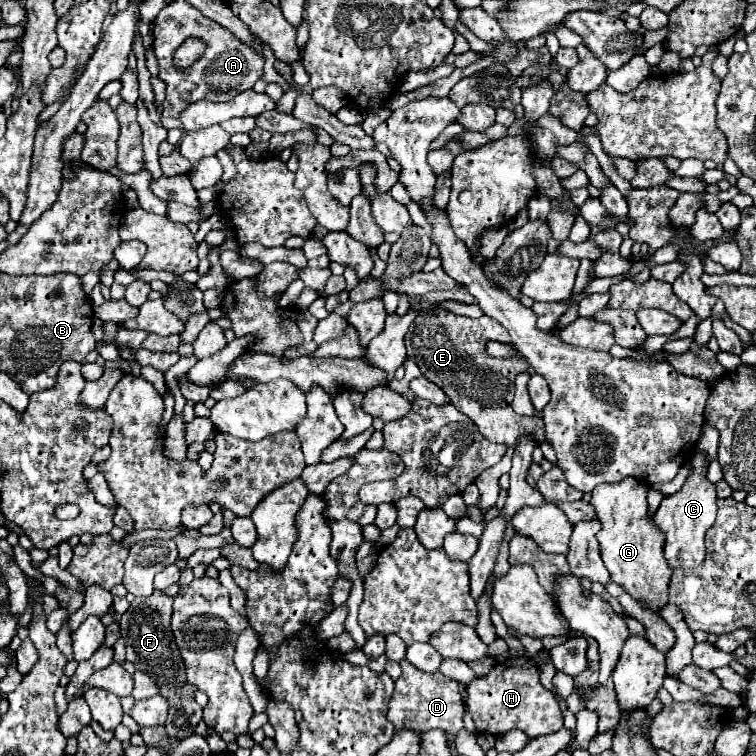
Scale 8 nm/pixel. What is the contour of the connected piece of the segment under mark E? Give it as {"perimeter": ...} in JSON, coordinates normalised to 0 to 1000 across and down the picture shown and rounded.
{"perimeter":[[[565,410],[554,413],[536,444],[538,474],[544,474],[560,497],[586,513],[594,532],[620,550],[634,571],[652,585],[681,590],[687,577],[702,574],[718,585],[718,558],[708,550],[687,550],[676,540],[679,529],[679,503],[687,492],[697,492],[697,476],[681,463],[671,474],[644,471],[644,452],[657,450],[663,455],[676,455],[673,439],[652,421],[636,418],[634,423],[604,418],[591,410]]]}

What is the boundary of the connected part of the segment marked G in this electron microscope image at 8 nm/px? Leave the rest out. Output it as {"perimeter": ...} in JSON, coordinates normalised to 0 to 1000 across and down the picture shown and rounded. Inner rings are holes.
{"perimeter":[[[835,632],[819,640],[795,640],[787,646],[782,667],[787,669],[792,690],[798,693],[790,714],[795,738],[808,757],[808,767],[824,775],[824,780],[848,796],[856,807],[877,807],[882,802],[885,767],[890,754],[877,735],[880,709],[856,683],[856,643]]]}

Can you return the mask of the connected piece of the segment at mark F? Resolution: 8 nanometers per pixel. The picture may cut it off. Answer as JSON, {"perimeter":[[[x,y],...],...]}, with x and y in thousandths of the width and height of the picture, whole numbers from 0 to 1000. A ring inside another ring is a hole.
{"perimeter":[[[205,780],[194,791],[179,791],[171,807],[160,815],[160,841],[168,849],[168,873],[179,881],[179,886],[200,892],[200,897],[210,905],[213,921],[224,926],[224,947],[218,955],[221,971],[226,976],[250,976],[258,971],[258,960],[266,955],[269,937],[258,929],[258,910],[245,905],[242,894],[242,873],[229,849],[226,836],[226,802],[229,791]]]}

